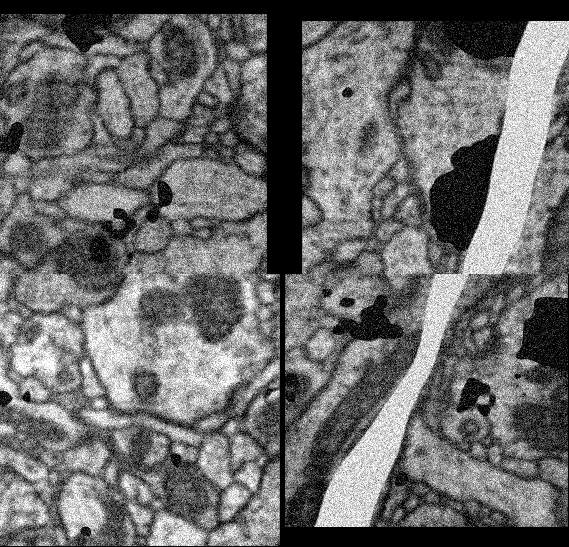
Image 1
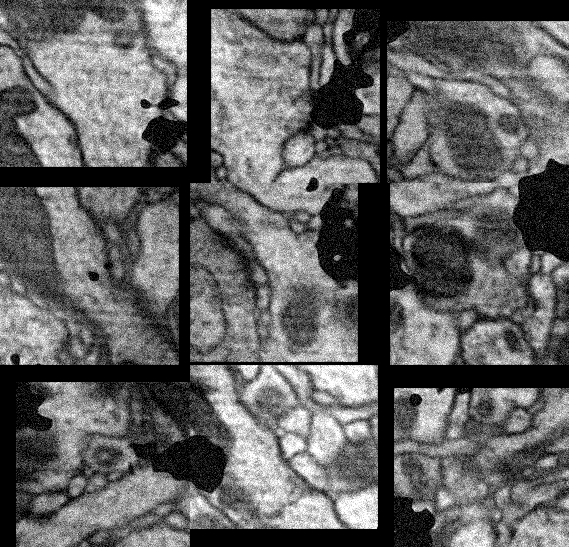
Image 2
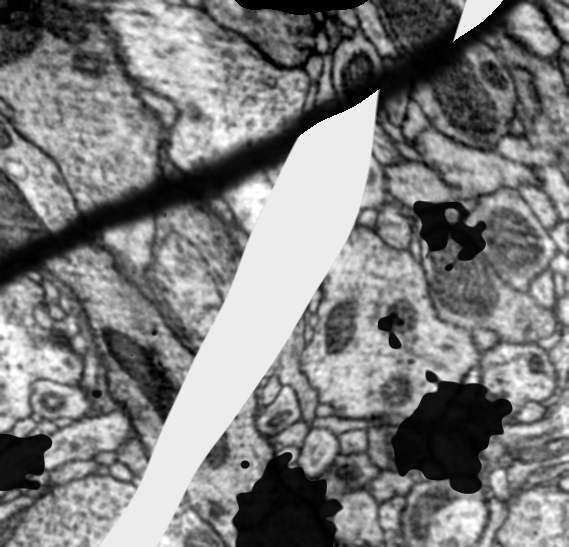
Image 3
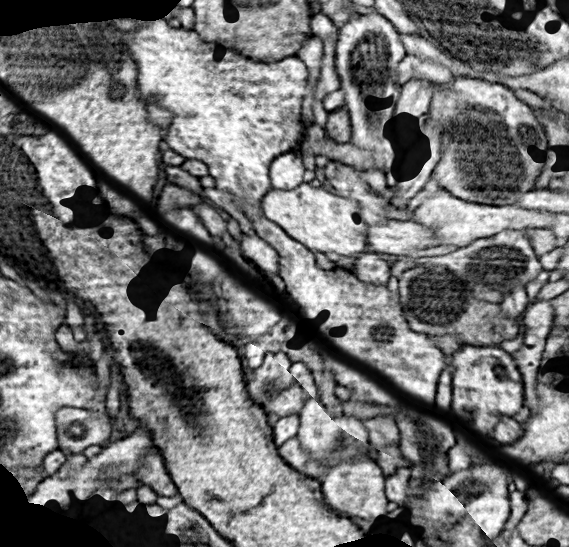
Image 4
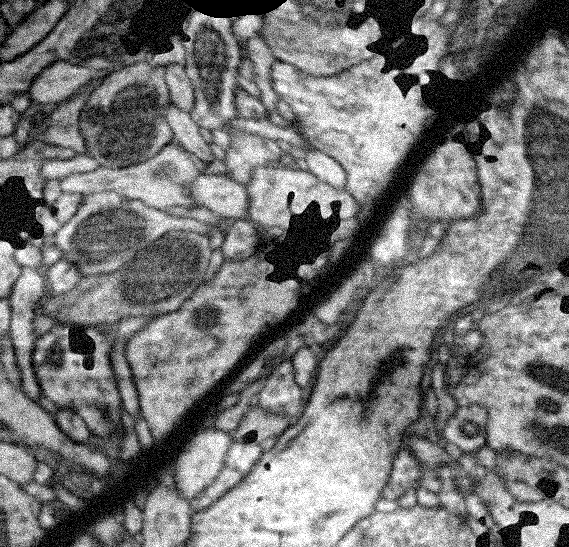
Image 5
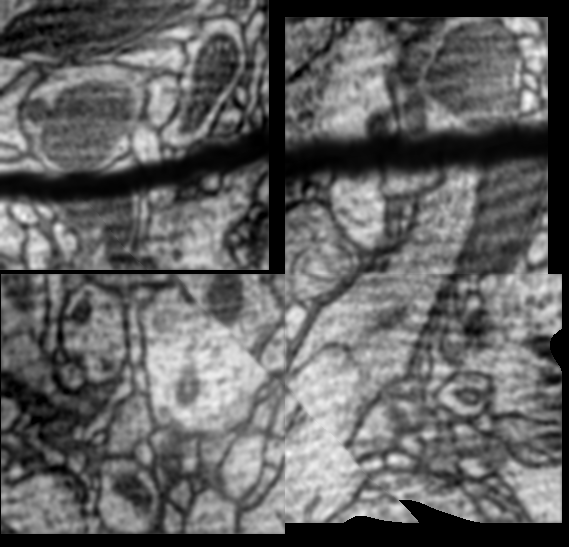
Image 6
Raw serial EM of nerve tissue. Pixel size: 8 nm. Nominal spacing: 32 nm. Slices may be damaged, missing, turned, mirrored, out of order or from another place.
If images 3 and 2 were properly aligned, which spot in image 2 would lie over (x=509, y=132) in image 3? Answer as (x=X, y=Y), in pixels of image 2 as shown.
(x=513, y=169)

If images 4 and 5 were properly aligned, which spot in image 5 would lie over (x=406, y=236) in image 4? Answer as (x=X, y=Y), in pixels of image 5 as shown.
(x=207, y=194)

